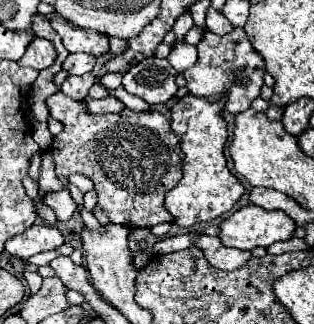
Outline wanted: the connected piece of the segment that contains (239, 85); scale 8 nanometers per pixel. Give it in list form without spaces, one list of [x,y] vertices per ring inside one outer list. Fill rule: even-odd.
[[[233,29],[227,35],[215,35],[211,31],[205,31],[201,41],[197,43],[197,53],[199,53],[197,63],[183,73],[189,93],[197,97],[227,95],[225,109],[233,115],[249,109],[251,101],[259,97],[259,91],[263,87],[265,63],[263,63],[263,57],[253,49],[245,31]]]

